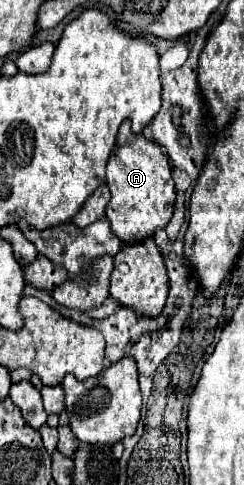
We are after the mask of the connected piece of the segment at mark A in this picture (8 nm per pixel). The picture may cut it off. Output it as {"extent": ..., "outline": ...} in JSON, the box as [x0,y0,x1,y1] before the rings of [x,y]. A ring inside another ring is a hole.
{"extent":[105,120,175,244],"outline":[[[125,120],[119,126],[117,142],[111,150],[107,162],[107,186],[111,200],[105,208],[105,216],[111,224],[111,230],[125,244],[143,242],[157,228],[165,228],[173,214],[175,202],[175,182],[171,178],[171,164],[159,144],[147,140],[143,134],[131,132],[131,122]]]}

